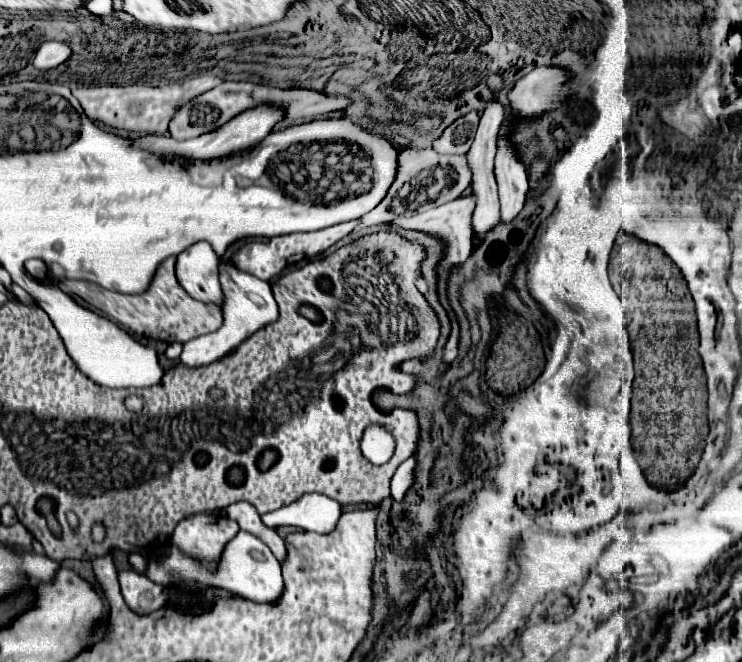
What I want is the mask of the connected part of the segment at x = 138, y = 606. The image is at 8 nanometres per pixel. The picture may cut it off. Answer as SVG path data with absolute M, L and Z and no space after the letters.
M118 571L118 583L128 607L140 615L152 613L166 603L164 589L134 571Z

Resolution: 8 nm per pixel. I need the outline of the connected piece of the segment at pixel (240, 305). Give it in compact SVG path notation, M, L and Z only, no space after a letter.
M220 263L220 283L222 283L222 291L224 291L224 305L222 305L224 323L218 331L192 339L184 345L180 361L186 367L202 367L202 365L210 365L210 363L218 361L228 351L236 349L252 333L256 333L258 329L274 323L278 319L278 305L274 301L272 289L266 281L260 281L248 273L242 273L232 263Z

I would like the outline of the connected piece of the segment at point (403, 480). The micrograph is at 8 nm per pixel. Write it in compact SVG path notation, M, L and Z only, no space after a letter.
M410 457L396 469L396 473L392 477L392 497L396 501L402 501L408 487L414 483L414 467L416 467L416 461Z

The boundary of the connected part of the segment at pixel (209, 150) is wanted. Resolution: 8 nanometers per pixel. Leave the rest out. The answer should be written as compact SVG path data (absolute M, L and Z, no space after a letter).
M260 105L254 109L248 109L244 113L240 113L238 117L230 119L224 127L220 127L218 131L200 135L196 139L188 139L188 141L176 141L172 137L156 137L156 135L144 135L144 137L134 137L132 145L142 149L142 151L152 151L158 153L162 157L184 157L184 159L200 159L200 161L212 161L212 159L220 159L220 157L230 157L232 153L240 153L244 149L250 149L254 145L258 145L276 123L280 123L282 119L282 111L280 107L272 107L272 105Z

